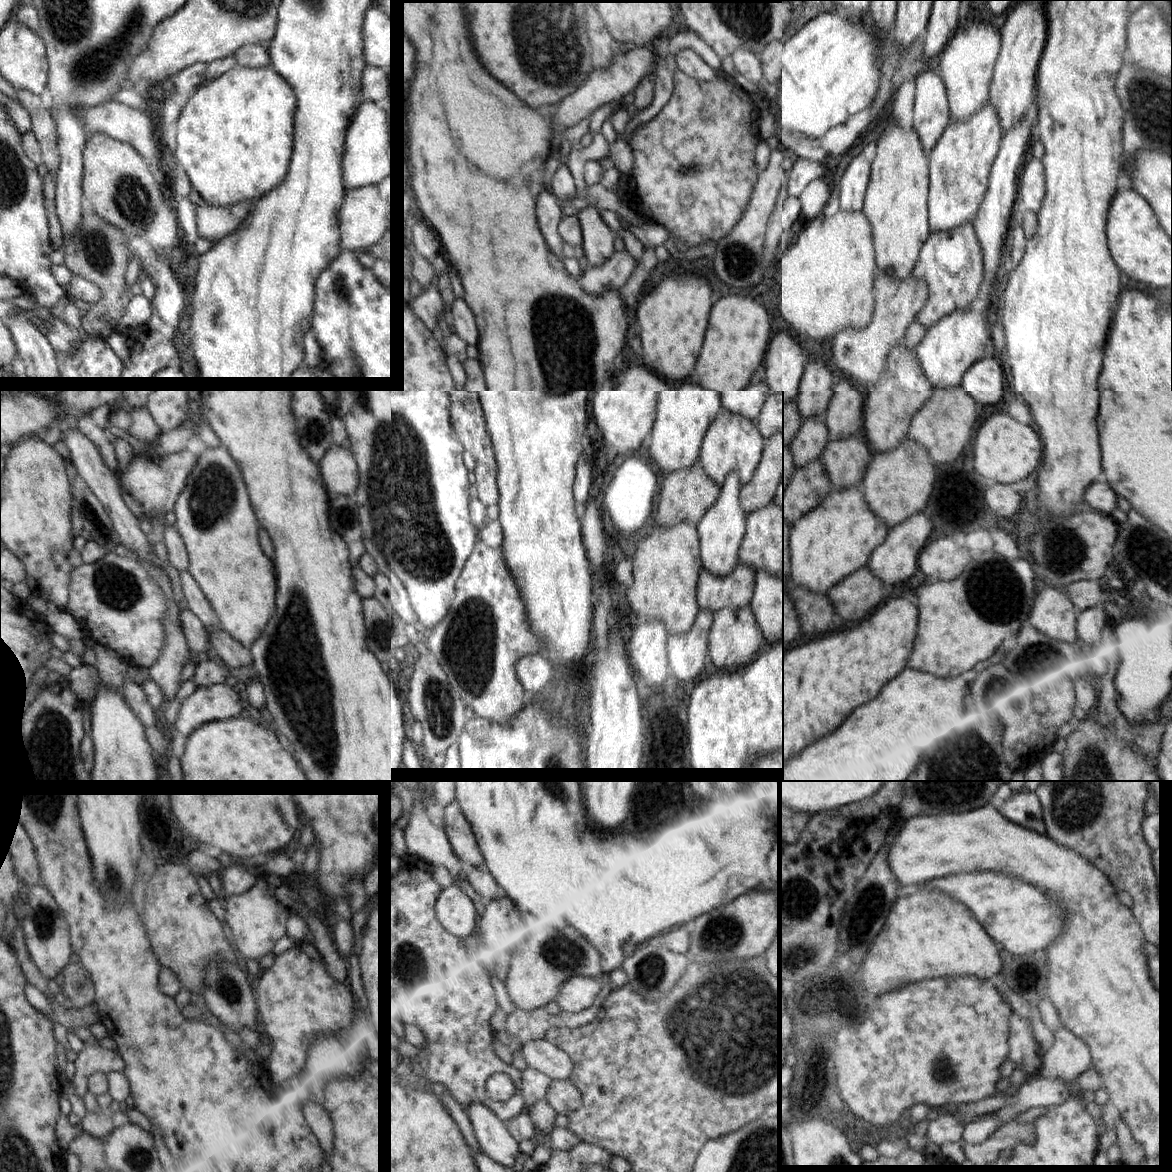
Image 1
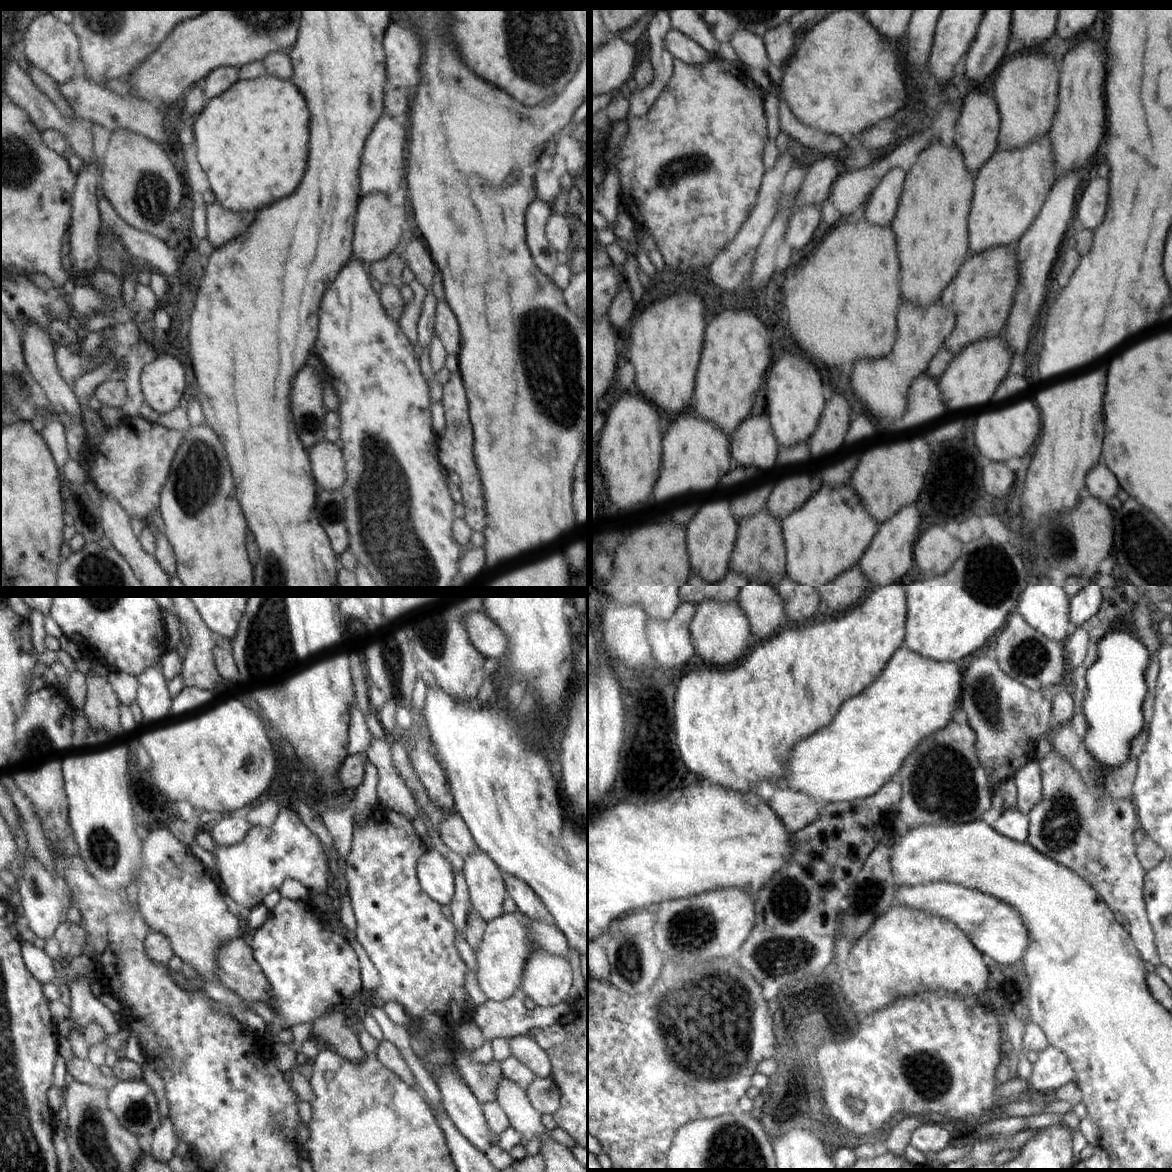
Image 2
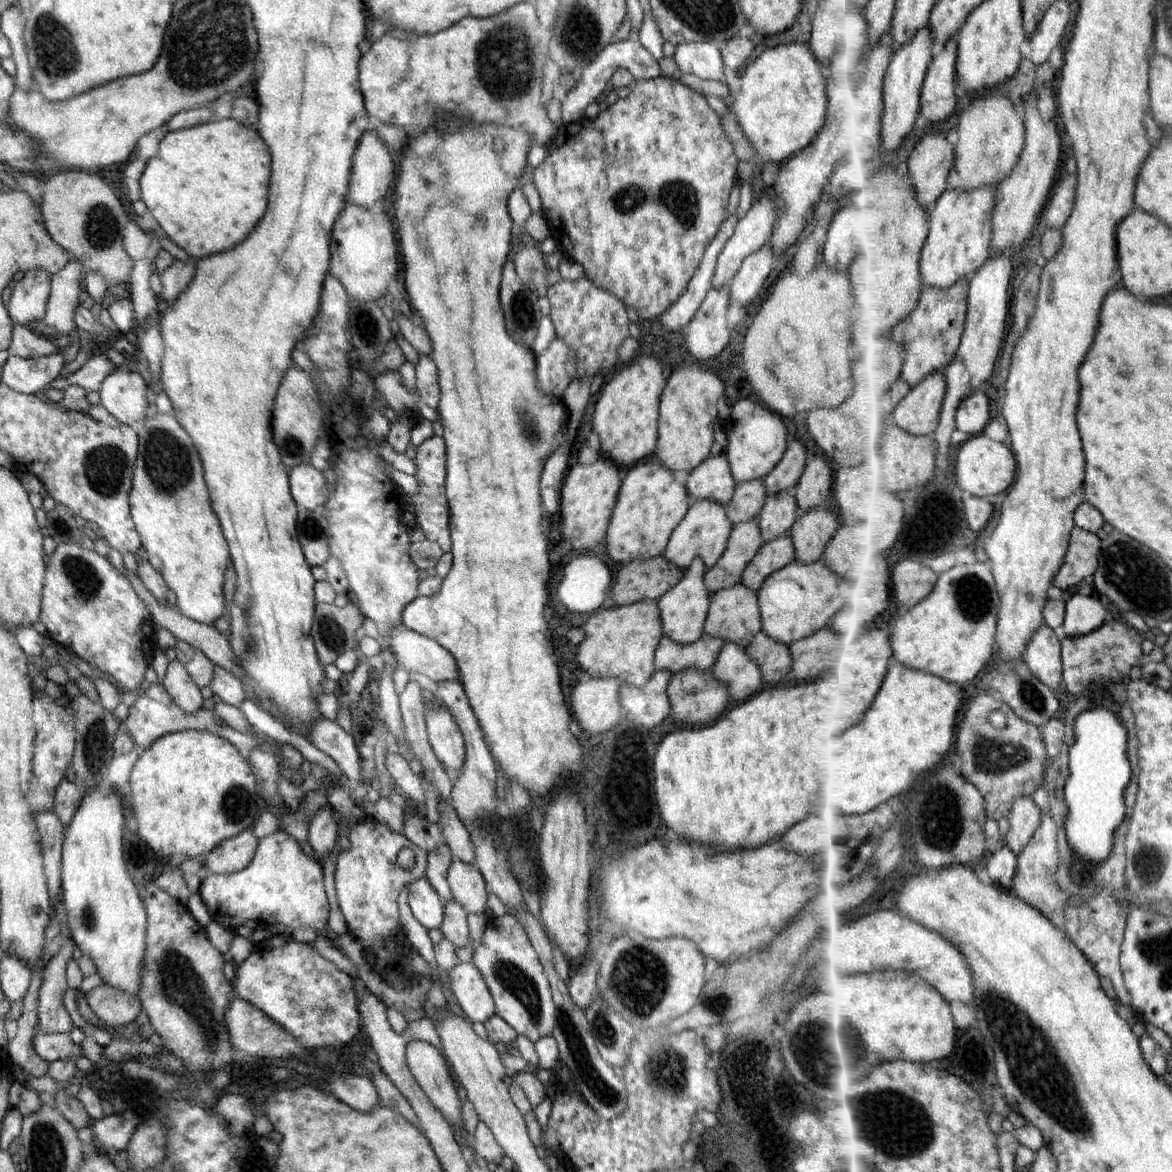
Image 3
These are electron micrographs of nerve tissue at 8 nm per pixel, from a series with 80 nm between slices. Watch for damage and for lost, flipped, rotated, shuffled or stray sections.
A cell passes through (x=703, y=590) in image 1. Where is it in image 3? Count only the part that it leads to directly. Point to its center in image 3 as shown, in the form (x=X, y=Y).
(x=673, y=658)

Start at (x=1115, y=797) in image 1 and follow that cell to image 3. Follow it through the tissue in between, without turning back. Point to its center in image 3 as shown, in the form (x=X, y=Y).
(x=1098, y=929)

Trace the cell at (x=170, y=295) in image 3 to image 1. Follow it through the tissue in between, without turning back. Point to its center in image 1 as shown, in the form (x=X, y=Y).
(x=213, y=223)

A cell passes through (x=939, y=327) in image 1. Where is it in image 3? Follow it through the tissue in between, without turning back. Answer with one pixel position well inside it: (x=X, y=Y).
(x=919, y=414)

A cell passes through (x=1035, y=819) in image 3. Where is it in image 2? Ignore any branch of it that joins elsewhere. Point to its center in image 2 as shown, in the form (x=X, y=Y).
(x=1028, y=780)

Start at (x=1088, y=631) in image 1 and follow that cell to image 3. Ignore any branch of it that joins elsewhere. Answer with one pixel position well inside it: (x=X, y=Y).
(x=1086, y=612)

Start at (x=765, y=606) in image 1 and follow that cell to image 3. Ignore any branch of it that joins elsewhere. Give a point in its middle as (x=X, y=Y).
(x=735, y=668)

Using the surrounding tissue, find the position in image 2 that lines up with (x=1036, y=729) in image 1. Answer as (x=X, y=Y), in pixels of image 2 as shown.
(x=1009, y=735)

